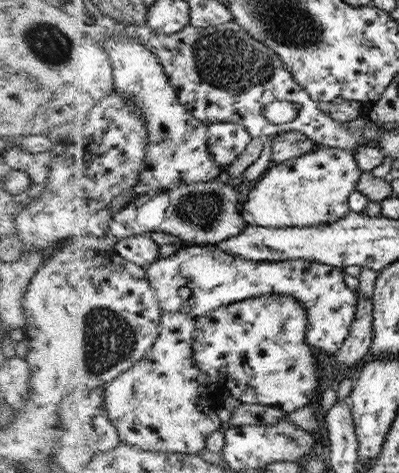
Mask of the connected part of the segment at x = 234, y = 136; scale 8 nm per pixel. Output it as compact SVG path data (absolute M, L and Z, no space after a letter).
M232 122L210 125L210 153L228 170L254 141L246 126Z

